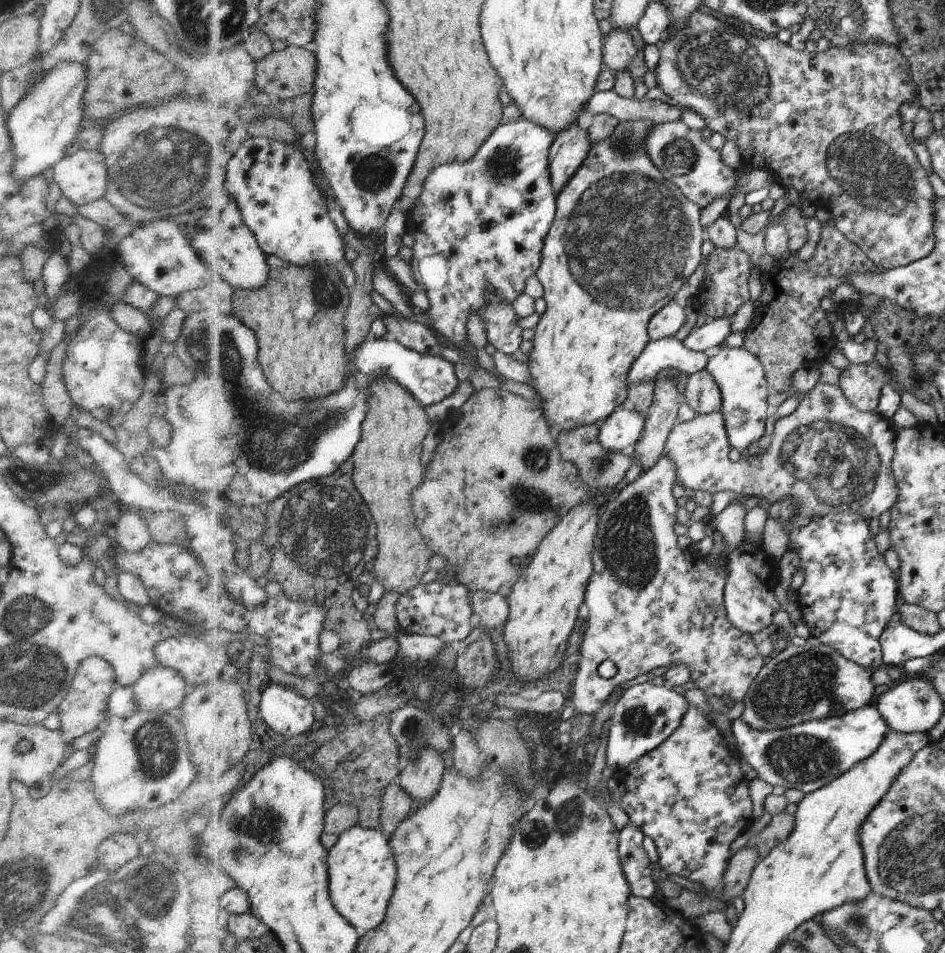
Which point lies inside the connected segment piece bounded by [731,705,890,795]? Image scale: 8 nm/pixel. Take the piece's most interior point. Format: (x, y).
(807, 756)

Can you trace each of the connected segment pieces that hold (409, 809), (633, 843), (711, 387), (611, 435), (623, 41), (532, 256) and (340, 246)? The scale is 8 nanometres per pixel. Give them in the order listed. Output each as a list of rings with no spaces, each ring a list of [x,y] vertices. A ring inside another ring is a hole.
[[[400,782],[385,789],[383,798],[382,828],[392,836],[400,823],[417,809],[418,800],[410,794]]]
[[[629,822],[621,832],[621,863],[634,897],[650,899],[657,884],[652,879],[652,863],[642,846],[644,840],[645,834],[638,824]]]
[[[704,369],[688,376],[684,402],[697,414],[710,414],[721,410],[723,394],[713,375]]]
[[[620,405],[606,417],[601,428],[601,445],[608,450],[622,452],[640,438],[645,427],[645,414],[630,405]]]
[[[614,29],[606,37],[605,63],[612,70],[625,71],[636,54],[636,44],[628,32]]]
[[[521,118],[498,126],[471,159],[438,167],[429,176],[424,194],[409,218],[409,233],[415,238],[412,266],[418,282],[431,298],[428,312],[433,324],[448,345],[467,347],[470,316],[492,297],[512,303],[523,293],[525,280],[540,268],[545,238],[557,212],[556,190],[550,174],[549,150],[553,141],[552,131]]]
[[[270,137],[248,139],[230,161],[227,183],[232,198],[238,201],[246,224],[257,234],[261,247],[268,255],[276,255],[289,263],[307,267],[319,263],[338,267],[347,258],[347,244],[333,219],[315,174],[304,151],[298,146]]]

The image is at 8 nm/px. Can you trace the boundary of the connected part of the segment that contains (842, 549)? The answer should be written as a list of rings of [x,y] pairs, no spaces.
[[[784,499],[774,503],[768,515],[782,524],[784,531],[789,535],[790,544],[799,547],[802,558],[802,567],[798,571],[805,574],[805,581],[798,591],[798,608],[802,619],[808,625],[812,637],[832,646],[843,656],[867,669],[884,667],[884,658],[881,653],[881,634],[885,632],[890,618],[895,616],[896,596],[900,592],[896,588],[896,578],[892,570],[886,566],[886,557],[876,552],[876,542],[870,536],[868,521],[856,513],[834,513],[826,516],[814,517],[805,527],[796,527],[792,524],[792,516],[796,517],[797,504],[793,499]]]

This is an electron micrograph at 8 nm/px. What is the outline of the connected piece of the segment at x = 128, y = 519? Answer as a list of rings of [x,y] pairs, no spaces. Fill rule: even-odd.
[[[121,511],[111,533],[114,542],[129,553],[140,553],[151,541],[149,522],[137,512]]]

